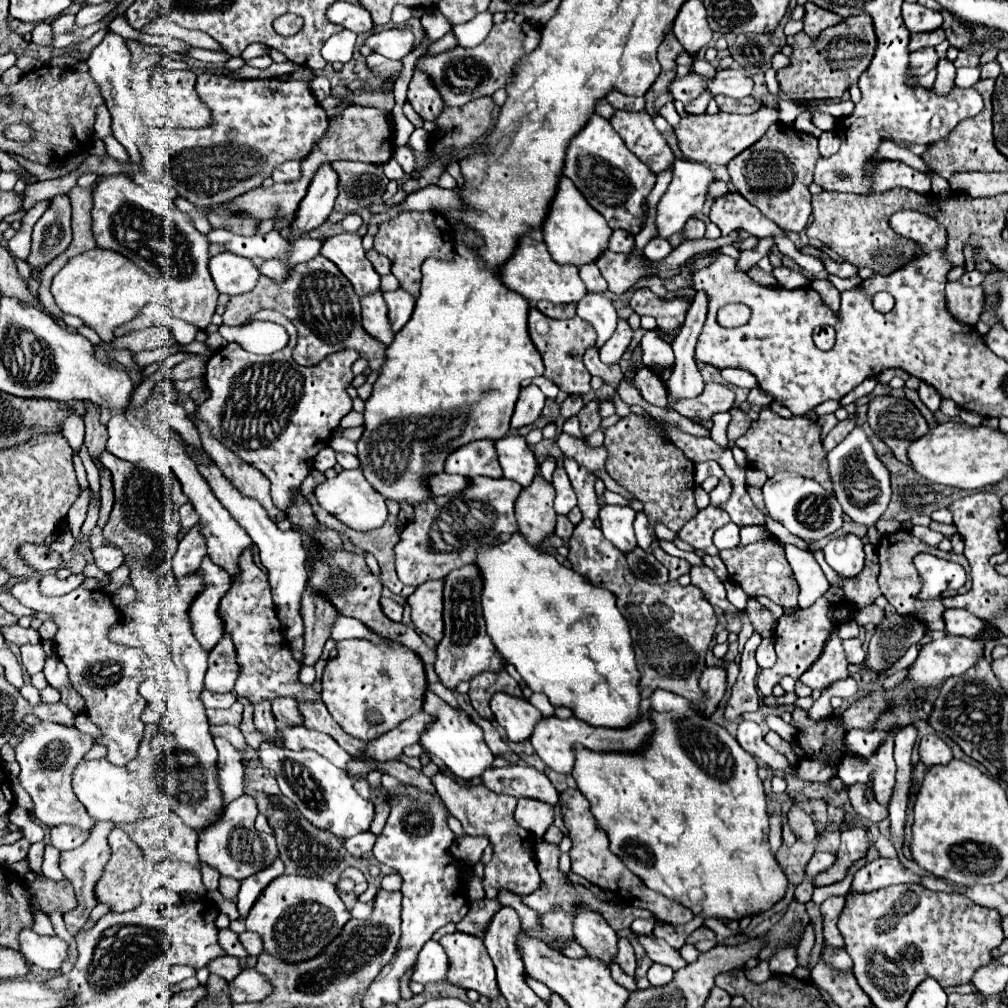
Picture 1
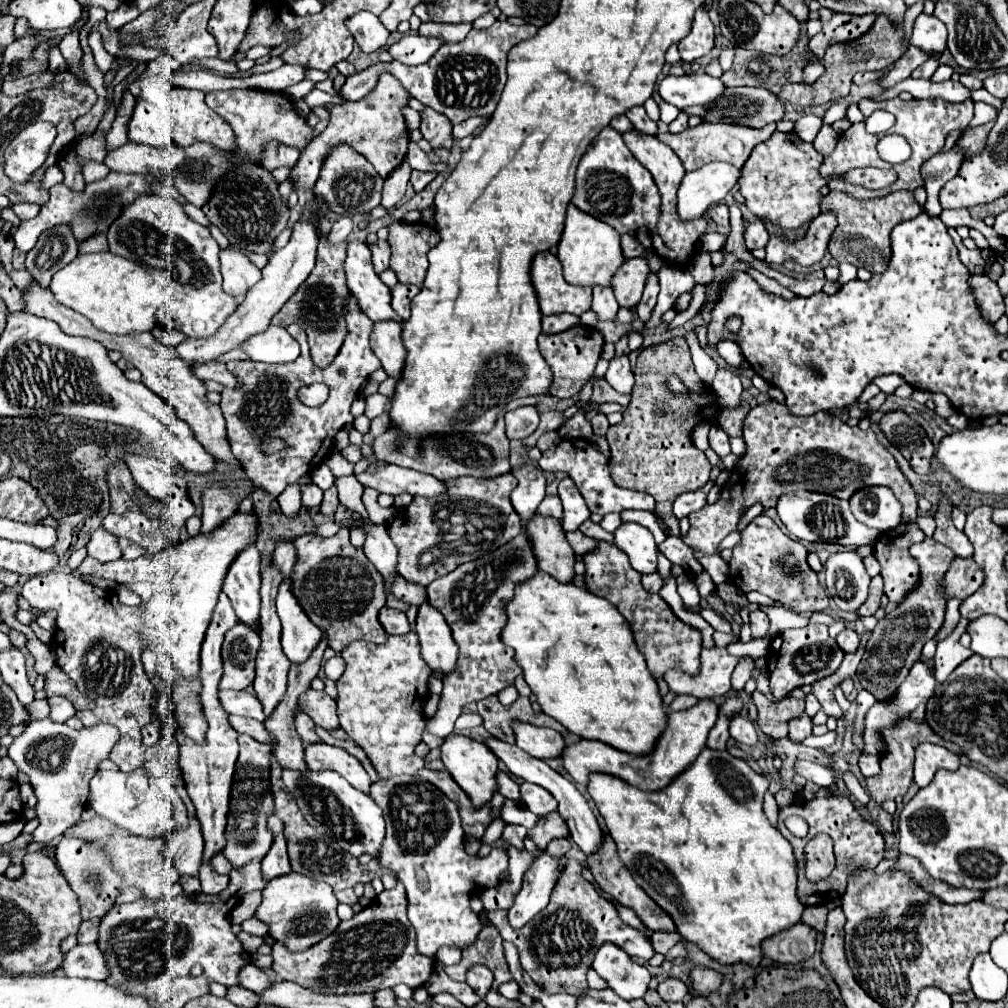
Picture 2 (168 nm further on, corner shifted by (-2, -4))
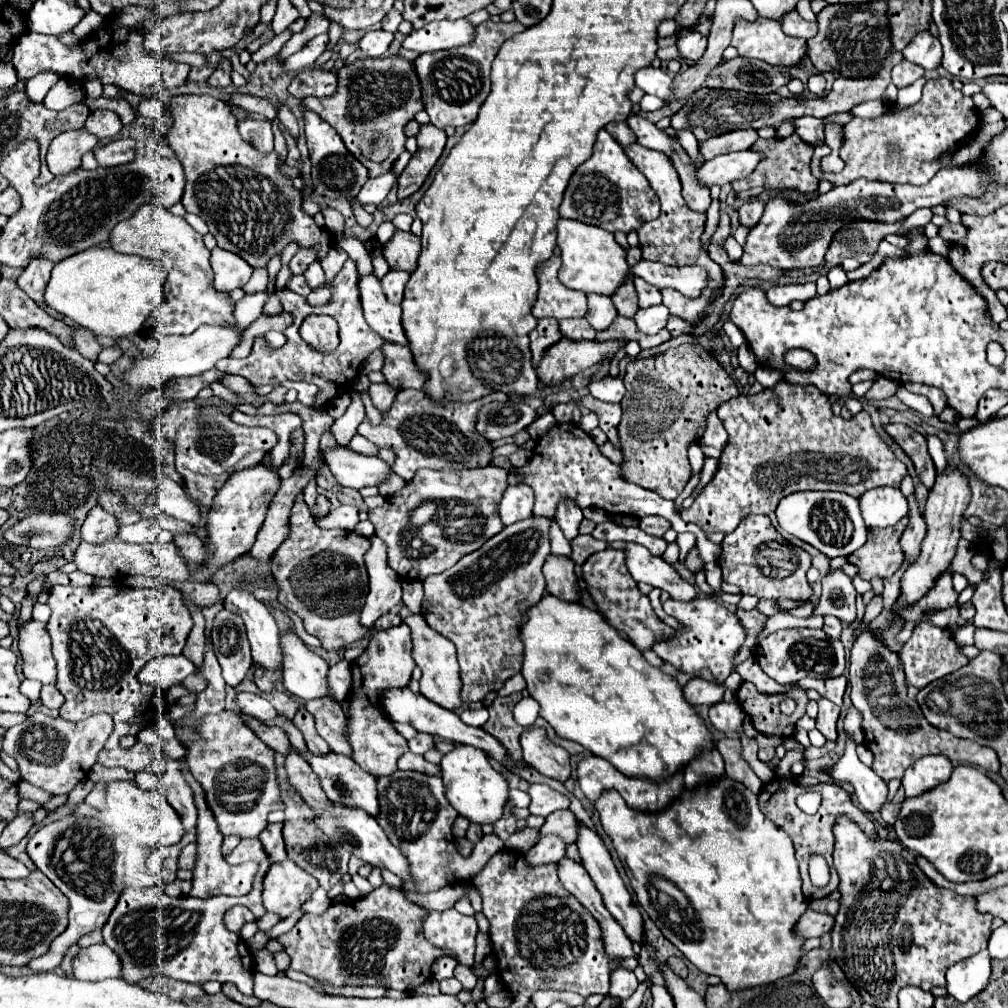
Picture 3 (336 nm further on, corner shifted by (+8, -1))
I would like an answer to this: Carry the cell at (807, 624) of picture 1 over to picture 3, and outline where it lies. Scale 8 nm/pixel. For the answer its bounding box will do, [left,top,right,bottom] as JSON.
[756,629,846,683]

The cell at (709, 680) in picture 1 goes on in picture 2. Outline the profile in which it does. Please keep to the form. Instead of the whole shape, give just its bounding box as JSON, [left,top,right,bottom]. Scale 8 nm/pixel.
[562,698,718,792]

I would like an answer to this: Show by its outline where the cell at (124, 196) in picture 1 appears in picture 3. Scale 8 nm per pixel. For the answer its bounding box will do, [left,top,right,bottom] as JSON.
[110,205,234,337]

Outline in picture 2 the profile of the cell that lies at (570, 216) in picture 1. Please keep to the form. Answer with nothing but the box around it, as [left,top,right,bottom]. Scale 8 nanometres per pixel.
[558,204,624,286]

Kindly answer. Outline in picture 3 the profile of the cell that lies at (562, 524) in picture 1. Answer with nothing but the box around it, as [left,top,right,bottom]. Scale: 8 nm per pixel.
[570,535,608,565]

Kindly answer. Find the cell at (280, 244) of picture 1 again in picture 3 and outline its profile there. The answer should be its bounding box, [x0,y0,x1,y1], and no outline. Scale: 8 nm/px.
[358,173,398,205]

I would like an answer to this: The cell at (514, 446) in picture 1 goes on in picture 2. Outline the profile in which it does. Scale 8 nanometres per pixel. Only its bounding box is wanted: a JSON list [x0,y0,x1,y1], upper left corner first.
[510,464,546,526]

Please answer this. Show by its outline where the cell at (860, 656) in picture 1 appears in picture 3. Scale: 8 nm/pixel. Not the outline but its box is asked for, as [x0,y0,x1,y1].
[824,615,842,639]

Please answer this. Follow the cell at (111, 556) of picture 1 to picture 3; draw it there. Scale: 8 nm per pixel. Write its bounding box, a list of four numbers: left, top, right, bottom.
[82,505,118,545]

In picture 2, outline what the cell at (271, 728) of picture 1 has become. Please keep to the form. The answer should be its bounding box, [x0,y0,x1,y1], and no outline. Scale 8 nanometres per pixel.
[254,564,290,714]

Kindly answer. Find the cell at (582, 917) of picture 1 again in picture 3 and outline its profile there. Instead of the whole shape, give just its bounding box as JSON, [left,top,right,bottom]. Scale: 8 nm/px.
[610,967,638,999]

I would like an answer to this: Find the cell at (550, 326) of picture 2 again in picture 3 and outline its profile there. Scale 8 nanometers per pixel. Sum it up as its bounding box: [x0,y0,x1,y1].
[530,317,560,367]

